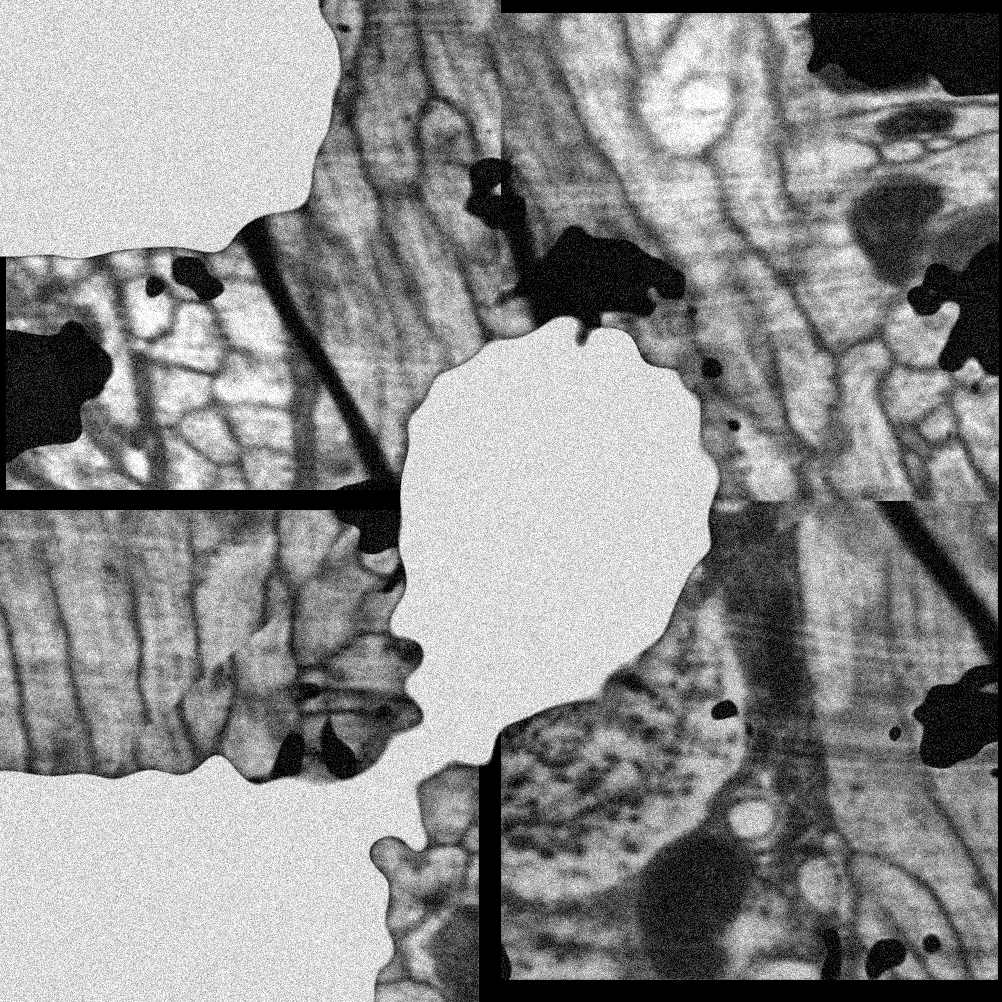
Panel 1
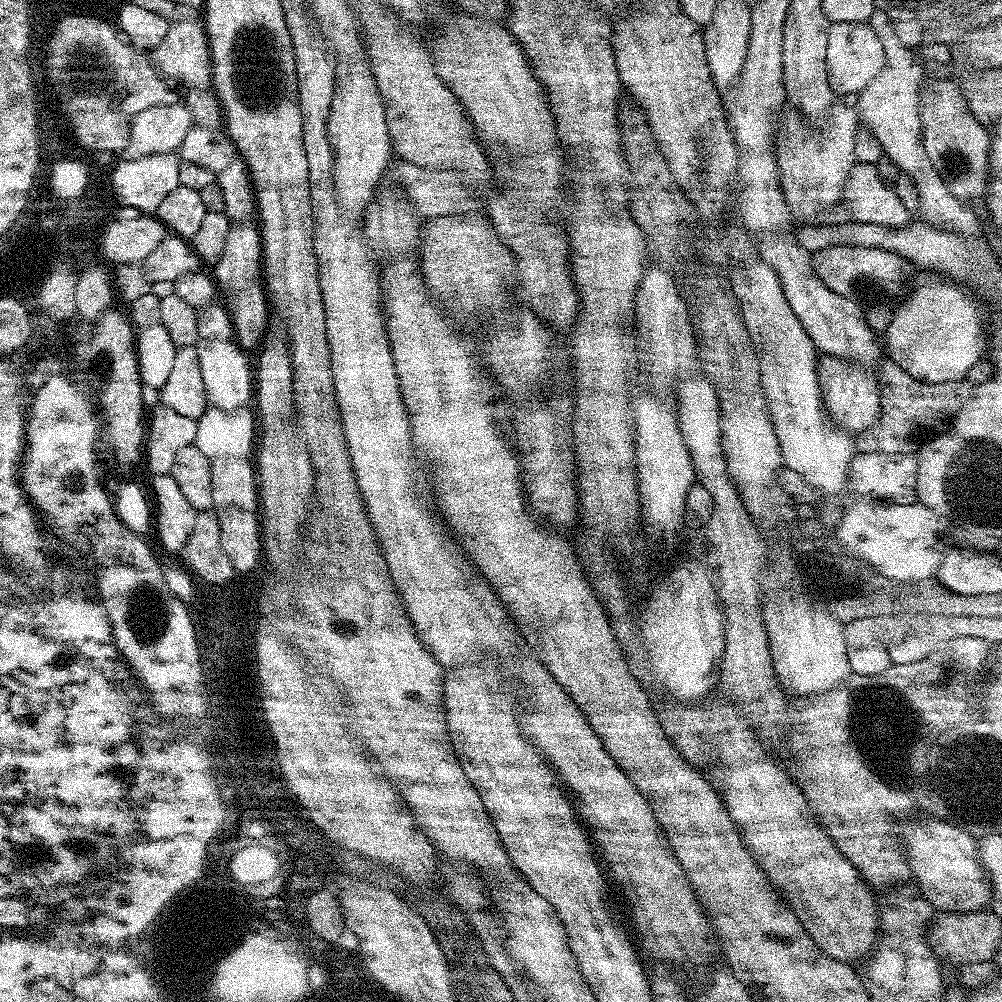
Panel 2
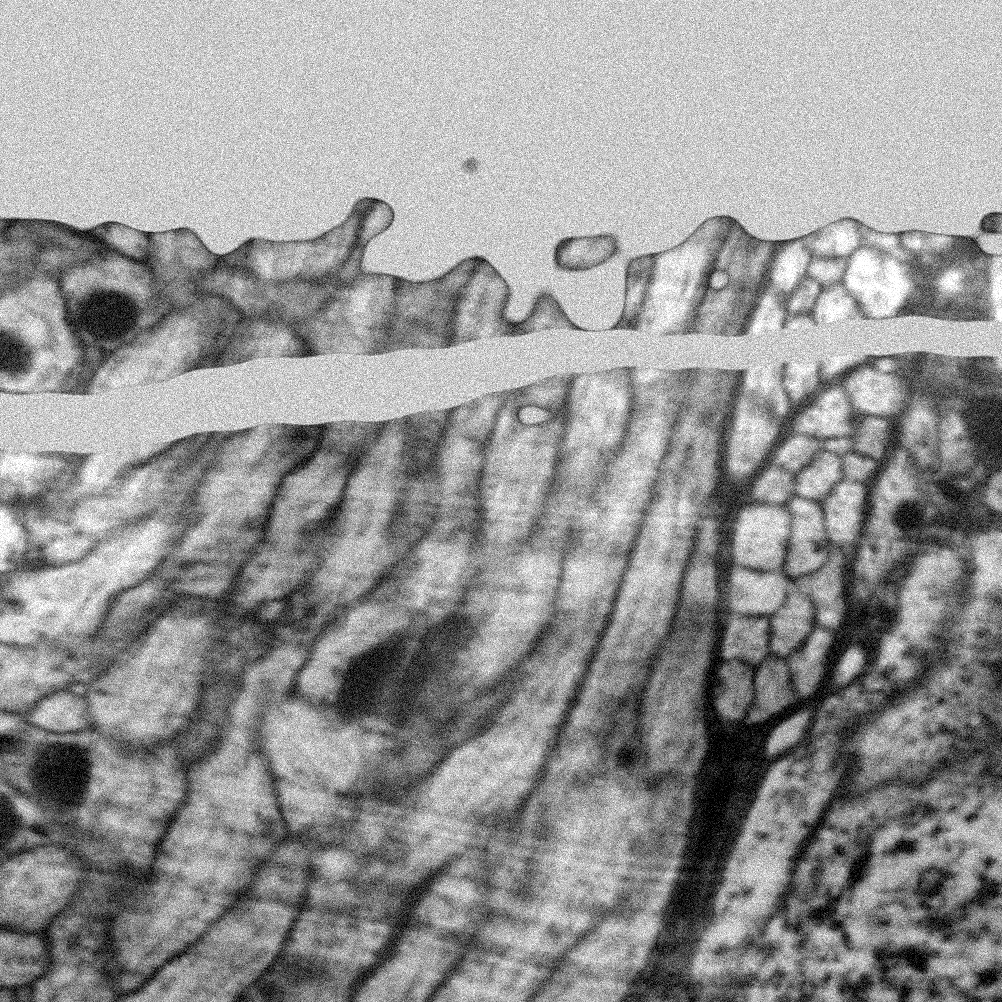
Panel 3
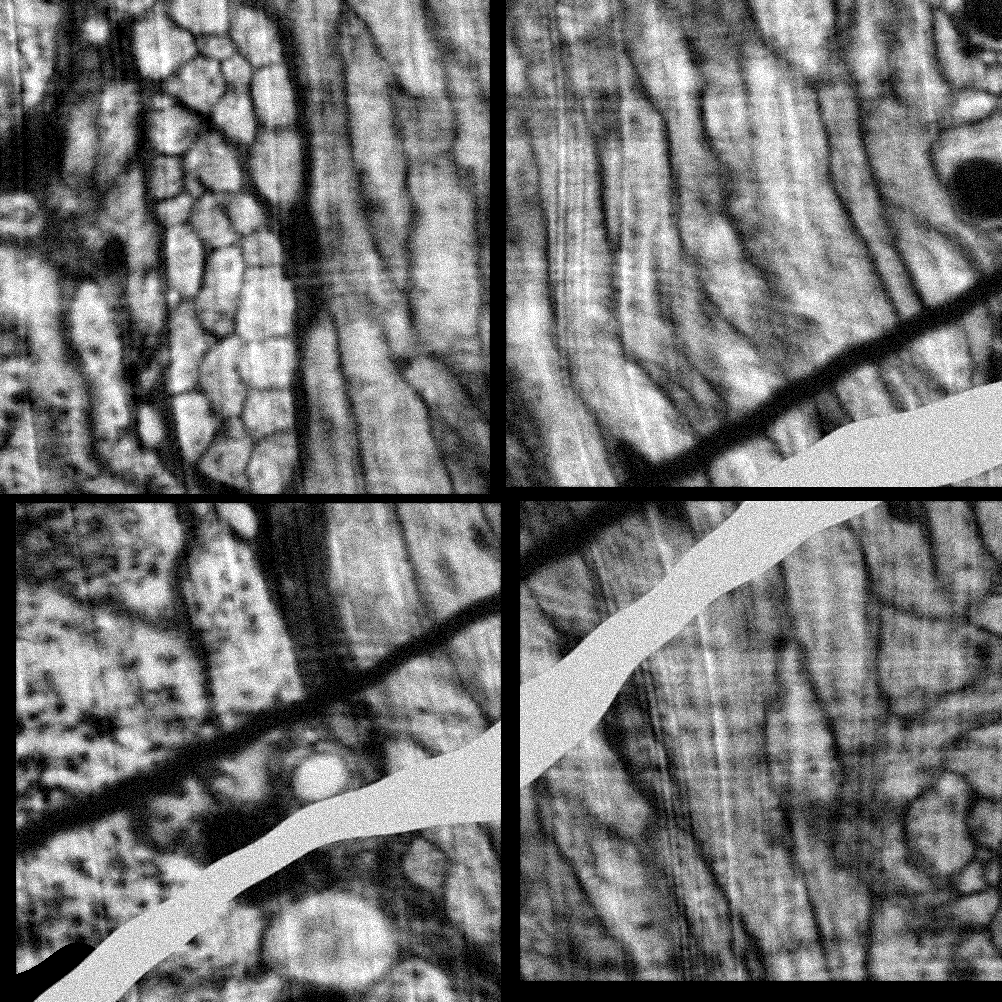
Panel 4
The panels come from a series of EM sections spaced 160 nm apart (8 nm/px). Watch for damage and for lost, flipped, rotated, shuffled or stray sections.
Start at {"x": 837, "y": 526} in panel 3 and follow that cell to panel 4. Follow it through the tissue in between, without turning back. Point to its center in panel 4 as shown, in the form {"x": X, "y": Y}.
{"x": 186, "y": 258}

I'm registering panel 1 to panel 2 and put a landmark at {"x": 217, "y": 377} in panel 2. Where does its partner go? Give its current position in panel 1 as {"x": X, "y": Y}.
{"x": 251, "y": 338}

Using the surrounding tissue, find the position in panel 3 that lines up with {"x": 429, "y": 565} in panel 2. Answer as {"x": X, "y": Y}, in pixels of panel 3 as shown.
{"x": 553, "y": 674}

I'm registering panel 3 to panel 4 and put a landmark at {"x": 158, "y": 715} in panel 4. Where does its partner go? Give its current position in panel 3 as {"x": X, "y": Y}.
{"x": 832, "y": 912}

